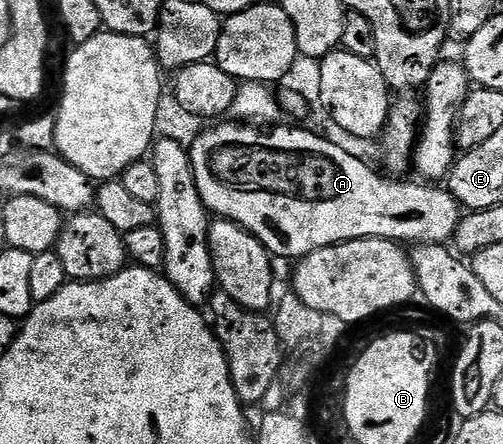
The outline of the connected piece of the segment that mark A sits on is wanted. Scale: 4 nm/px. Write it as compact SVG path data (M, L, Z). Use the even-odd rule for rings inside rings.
M236 120L224 121L209 125L212 127L202 131L193 140L192 146L190 142L198 196L215 217L234 220L277 258L299 260L310 252L359 238L388 238L397 244L444 244L455 235L462 217L462 207L447 189L440 187L439 190L436 187L439 185L404 182L408 180L397 180L383 173L375 174L367 161L342 152L341 148L330 143L315 129L299 130L296 126L285 124L261 128Z

